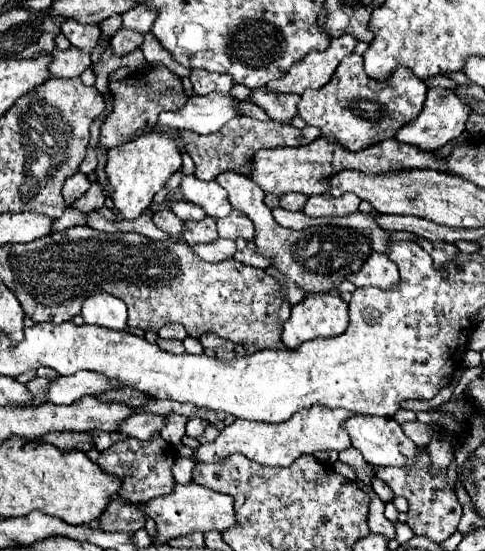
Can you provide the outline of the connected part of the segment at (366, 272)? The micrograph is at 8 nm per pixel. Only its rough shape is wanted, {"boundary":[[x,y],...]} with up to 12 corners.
{"boundary":[[373,251],[347,281],[389,289],[399,283],[397,265]]}

